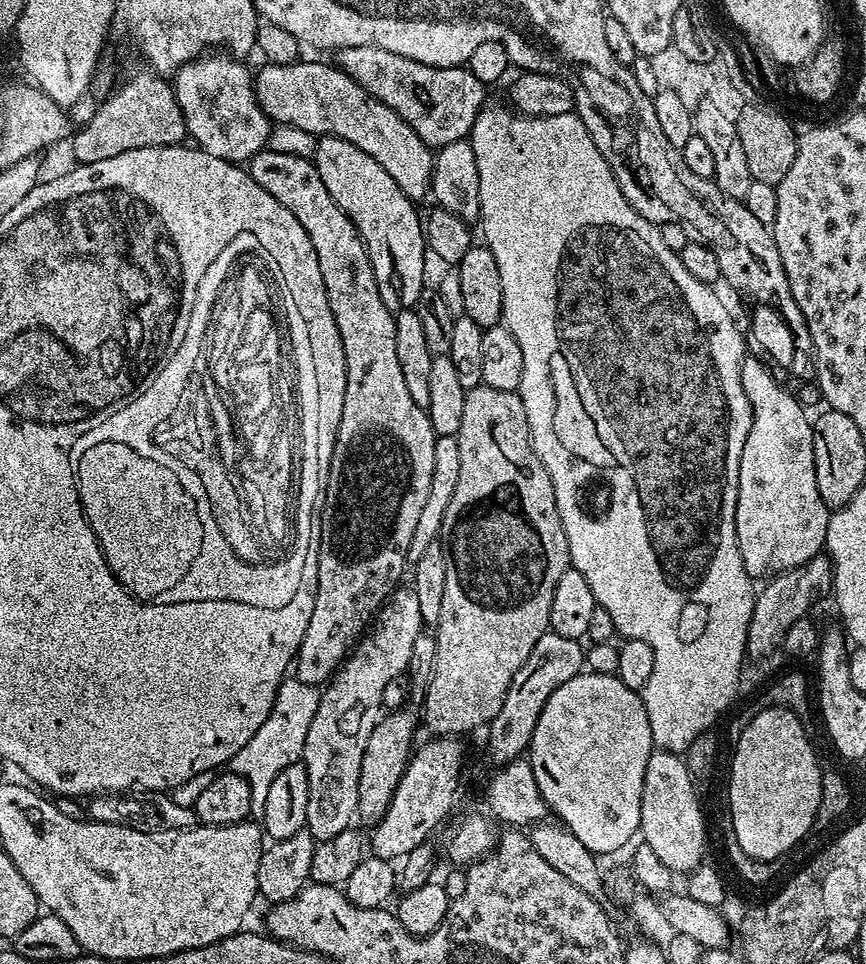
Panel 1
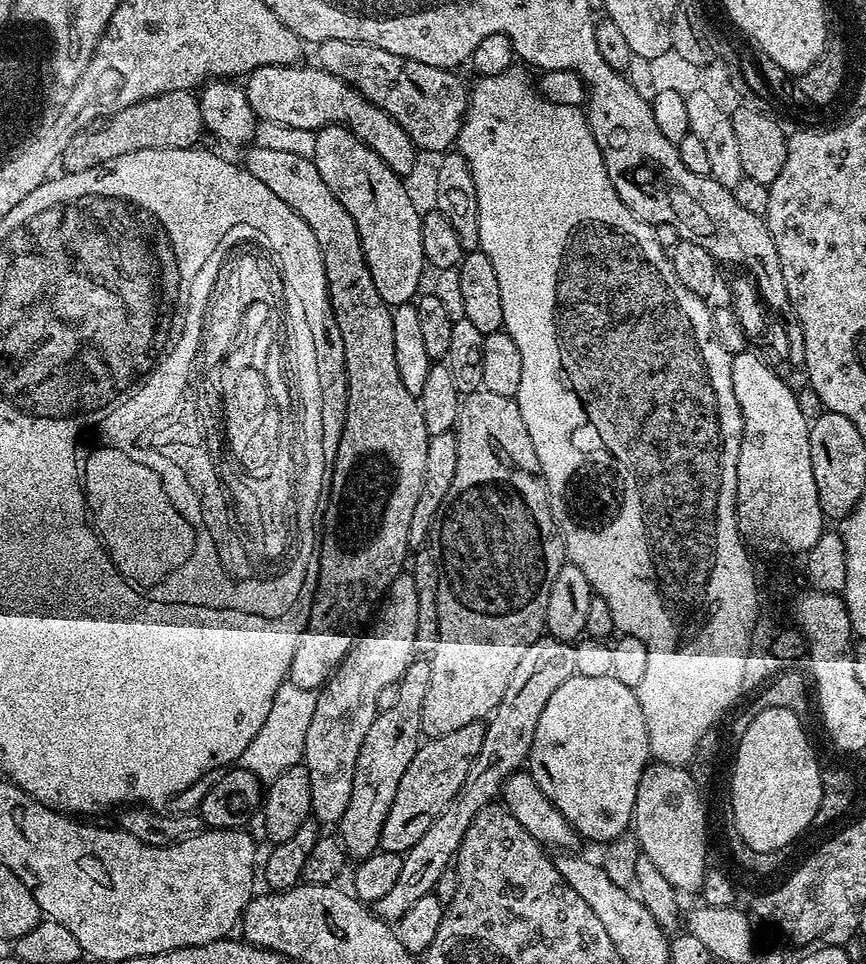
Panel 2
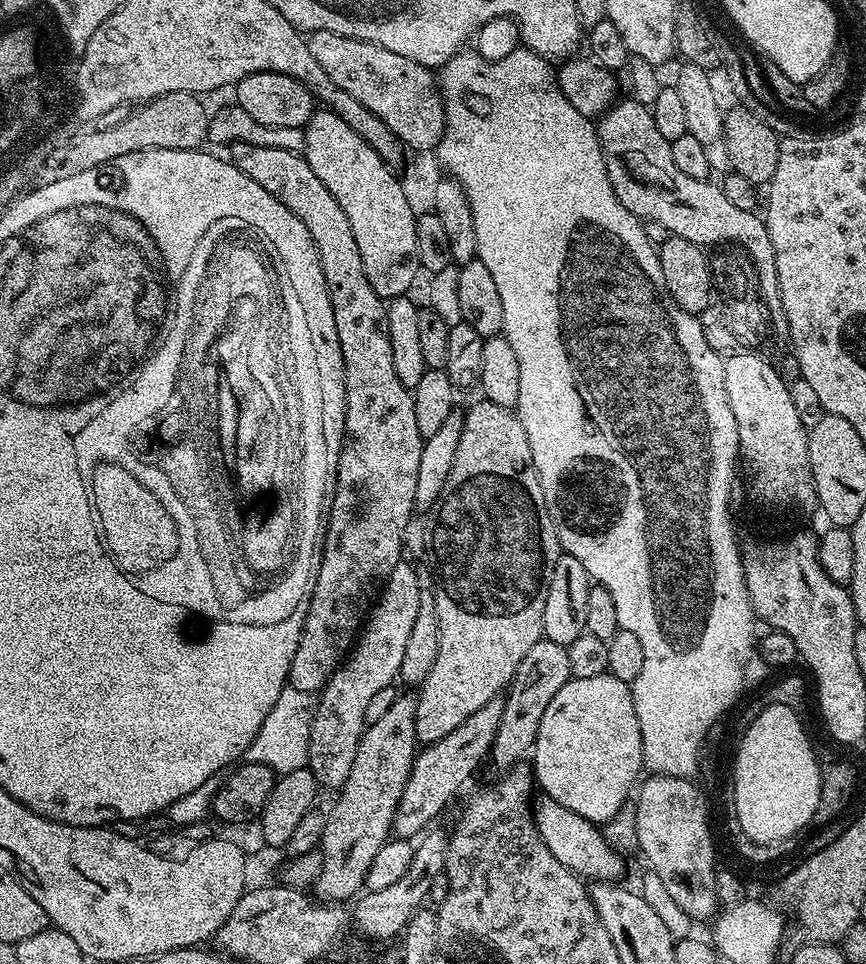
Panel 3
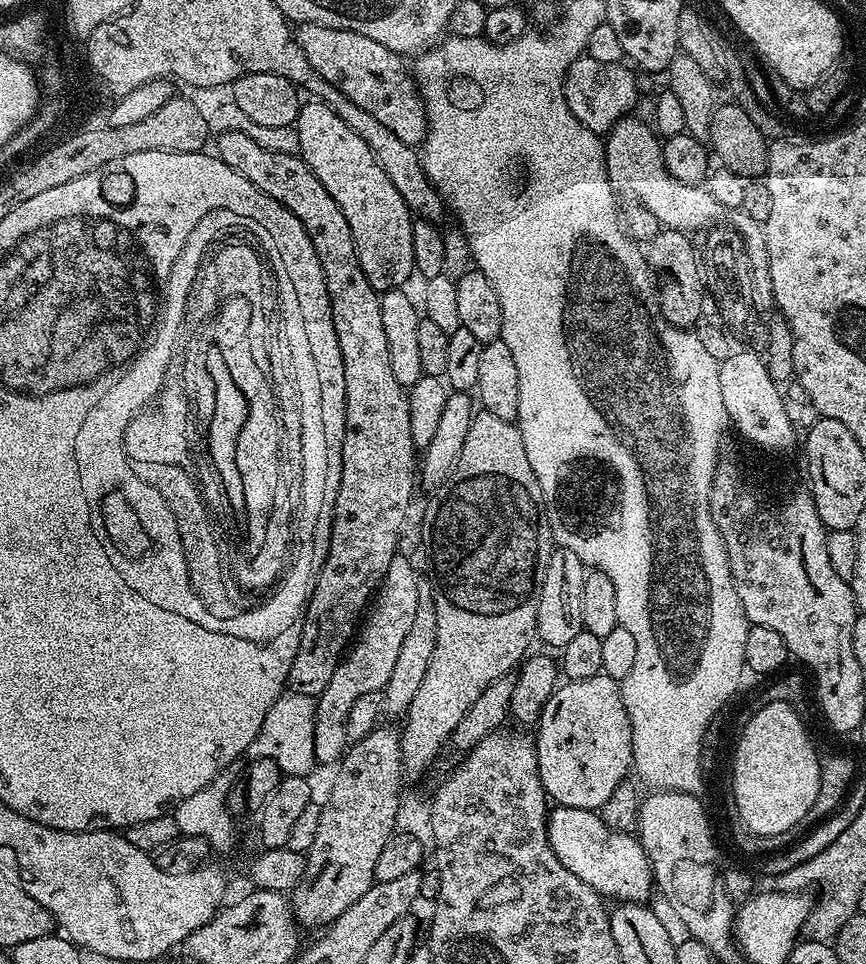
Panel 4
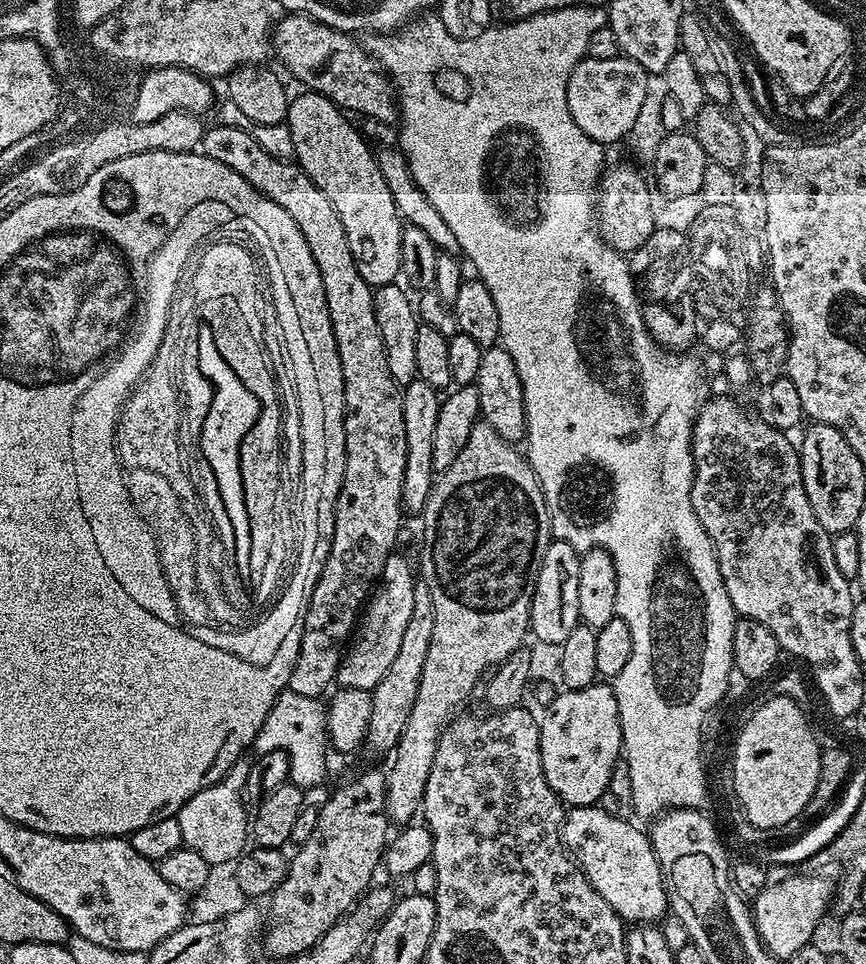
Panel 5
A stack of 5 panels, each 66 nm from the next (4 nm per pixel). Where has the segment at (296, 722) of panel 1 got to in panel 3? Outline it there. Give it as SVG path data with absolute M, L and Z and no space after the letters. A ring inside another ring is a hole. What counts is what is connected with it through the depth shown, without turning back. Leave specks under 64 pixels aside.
M286 686L282 694L278 694L278 702L274 702L270 714L266 714L266 722L262 722L258 734L254 734L254 742L250 742L246 753L247 763L261 764L280 776L290 774L290 770L307 768L310 726L314 722L317 699L317 693Z

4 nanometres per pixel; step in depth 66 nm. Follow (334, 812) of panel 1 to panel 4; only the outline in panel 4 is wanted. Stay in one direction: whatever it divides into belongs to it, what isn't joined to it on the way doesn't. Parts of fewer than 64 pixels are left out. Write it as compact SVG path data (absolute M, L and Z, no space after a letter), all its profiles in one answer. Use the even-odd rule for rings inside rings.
M398 554L386 569L370 607L362 620L362 627L354 643L345 651L338 670L330 678L330 686L322 690L316 701L316 725L314 726L314 754L321 765L335 765L350 744L348 735L348 715L362 694L380 692L394 670L402 642L414 622L418 610L418 578L421 573L404 554ZM386 644L386 646L378 646ZM376 646L376 647L374 647Z

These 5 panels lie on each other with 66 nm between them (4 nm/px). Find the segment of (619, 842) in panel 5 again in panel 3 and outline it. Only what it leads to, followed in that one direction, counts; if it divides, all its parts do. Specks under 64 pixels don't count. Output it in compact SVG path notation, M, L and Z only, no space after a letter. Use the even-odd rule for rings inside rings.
M547 798L535 801L534 815L536 829L538 834L542 834L542 842L546 842L546 850L550 850L550 854L554 854L554 858L558 858L562 866L566 866L577 876L592 882L598 880L616 882L621 879L625 857L608 845L603 831L597 825L574 814L574 810L566 810L566 806Z

